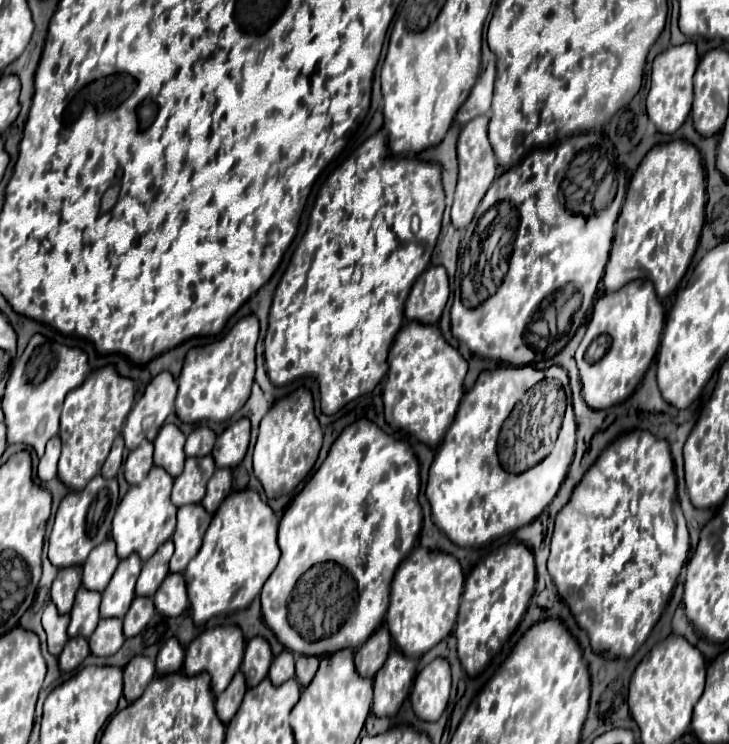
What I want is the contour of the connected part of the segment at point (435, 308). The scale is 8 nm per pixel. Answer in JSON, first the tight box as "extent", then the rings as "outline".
{"extent":[406,265,448,325],"outline":[[[430,265],[414,283],[406,301],[406,319],[420,321],[424,325],[438,323],[444,305],[448,301],[448,273],[442,265]]]}

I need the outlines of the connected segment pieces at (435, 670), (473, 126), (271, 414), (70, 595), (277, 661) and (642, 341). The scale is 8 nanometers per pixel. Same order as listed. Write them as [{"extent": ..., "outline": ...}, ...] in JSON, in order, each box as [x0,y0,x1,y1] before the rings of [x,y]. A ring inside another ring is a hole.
[{"extent":[410,659,450,721],"outline":[[[434,659],[428,663],[414,681],[410,703],[418,719],[438,721],[448,705],[450,697],[450,665],[446,659]]]},{"extent":[452,115,496,229],"outline":[[[480,115],[480,117],[472,119],[470,123],[466,123],[458,137],[460,173],[458,173],[458,185],[456,185],[456,193],[454,193],[454,205],[452,205],[452,225],[456,229],[462,229],[472,221],[480,199],[484,197],[484,193],[496,179],[496,157],[488,143],[486,131],[488,131],[488,115]]]},{"extent":[254,387,323,499],"outline":[[[298,387],[284,399],[276,401],[260,423],[254,447],[254,475],[264,485],[266,497],[272,499],[282,493],[290,493],[300,481],[304,481],[318,459],[322,444],[323,430],[314,415],[312,393],[306,387]]]},{"extent":[52,565,82,613],"outline":[[[74,565],[72,569],[60,569],[58,577],[52,583],[52,601],[60,613],[68,613],[74,603],[74,595],[82,585],[82,567]]]},{"extent":[268,649,294,685],"outline":[[[284,649],[280,655],[276,655],[272,661],[272,669],[270,669],[268,677],[274,685],[282,685],[284,681],[292,679],[294,677],[294,653]]]},{"extent":[576,279,664,409],"outline":[[[648,279],[630,281],[622,289],[606,293],[596,301],[592,317],[588,321],[586,335],[576,351],[582,395],[592,409],[612,407],[632,395],[636,385],[642,381],[650,361],[658,353],[662,327],[664,327],[664,307],[656,297],[652,281]],[[598,335],[608,335],[610,347],[598,361],[590,363],[588,347]]]}]

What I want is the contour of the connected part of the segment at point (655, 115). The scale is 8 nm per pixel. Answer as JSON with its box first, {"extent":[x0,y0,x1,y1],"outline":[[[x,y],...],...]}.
{"extent":[646,43,698,133],"outline":[[[684,43],[668,47],[652,63],[652,87],[646,99],[646,109],[650,121],[660,133],[674,133],[688,117],[692,107],[692,75],[698,65],[698,53],[694,43]]]}

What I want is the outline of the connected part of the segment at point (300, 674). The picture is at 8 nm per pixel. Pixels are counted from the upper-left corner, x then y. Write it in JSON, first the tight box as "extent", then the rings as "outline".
{"extent":[296,655,320,687],"outline":[[[296,655],[296,681],[302,687],[306,687],[312,681],[312,677],[314,677],[314,673],[318,669],[318,663],[320,663],[320,657]]]}

